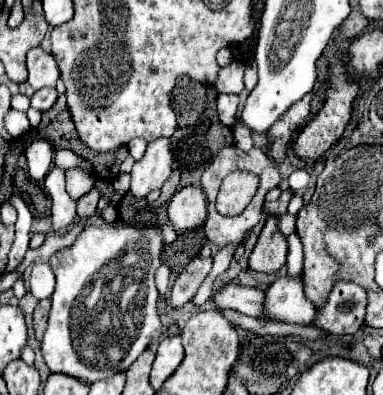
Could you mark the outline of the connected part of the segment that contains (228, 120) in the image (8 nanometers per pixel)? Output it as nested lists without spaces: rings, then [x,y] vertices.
[[[218,94],[218,116],[222,124],[234,126],[238,110],[238,96],[236,94]]]

